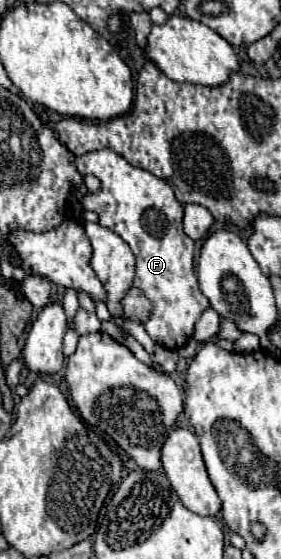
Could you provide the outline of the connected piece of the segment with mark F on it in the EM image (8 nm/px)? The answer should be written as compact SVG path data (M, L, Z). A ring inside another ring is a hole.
M98 150L84 154L76 160L76 168L82 176L92 174L100 180L102 188L100 192L86 192L80 200L80 204L86 210L92 210L98 214L98 224L116 232L134 252L136 256L136 278L134 286L142 290L142 294L150 300L152 312L150 316L142 322L144 330L150 334L150 338L168 350L180 350L194 334L194 324L202 316L204 310L208 310L208 300L200 294L198 290L198 278L194 272L194 240L186 236L182 230L182 216L184 216L184 206L176 200L174 190L162 180L156 178L154 174L130 166L122 156L114 154L112 150Z

